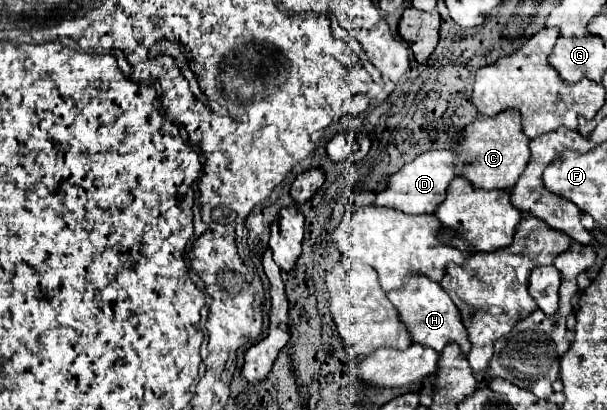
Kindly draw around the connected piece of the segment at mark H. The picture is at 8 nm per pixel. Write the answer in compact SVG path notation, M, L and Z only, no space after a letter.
M406 275L404 285L398 291L390 291L388 299L398 309L400 319L408 325L414 343L442 351L448 343L456 341L464 353L470 351L470 341L466 335L466 327L458 315L458 309L446 295L446 291L442 291L442 287L432 279L426 279L426 275Z

